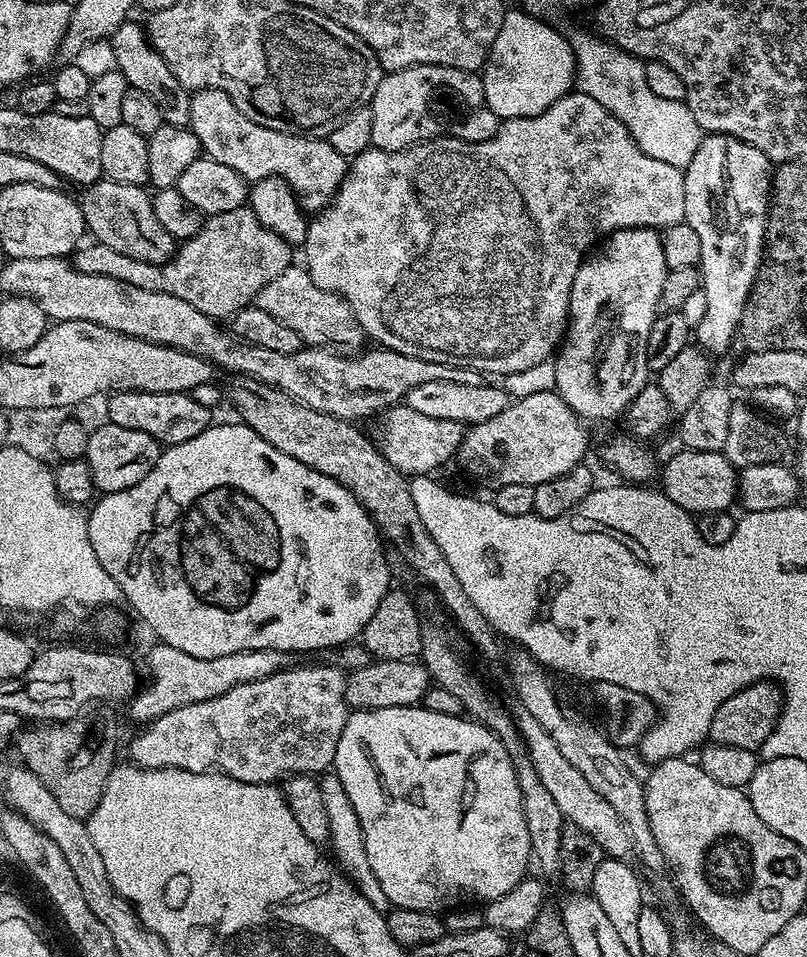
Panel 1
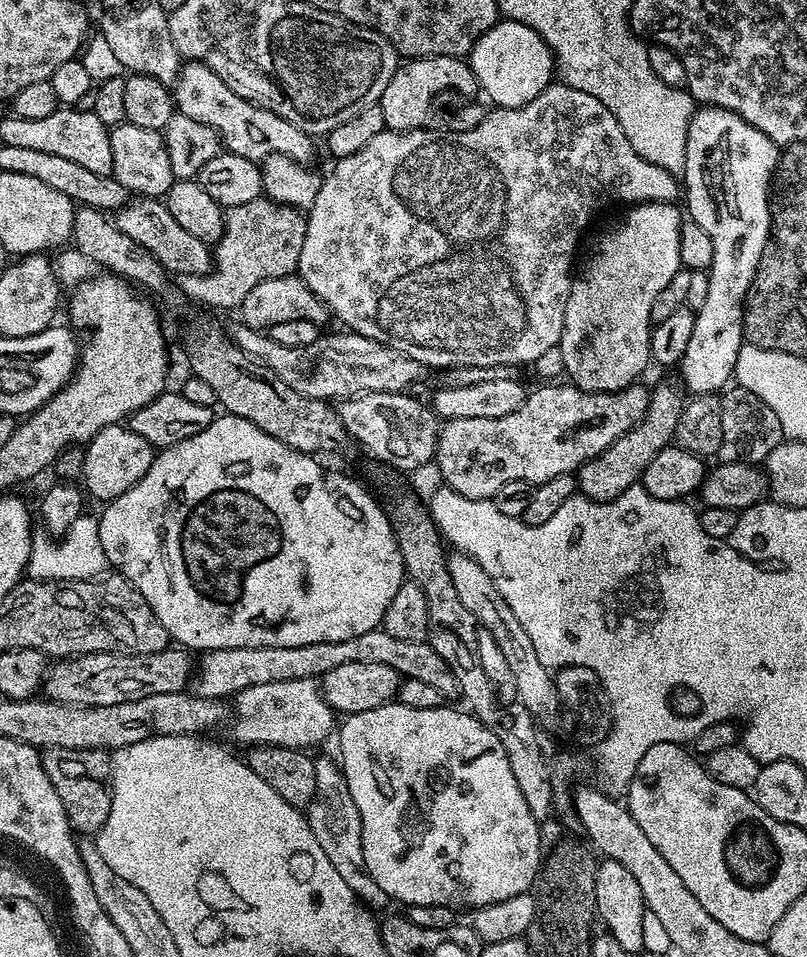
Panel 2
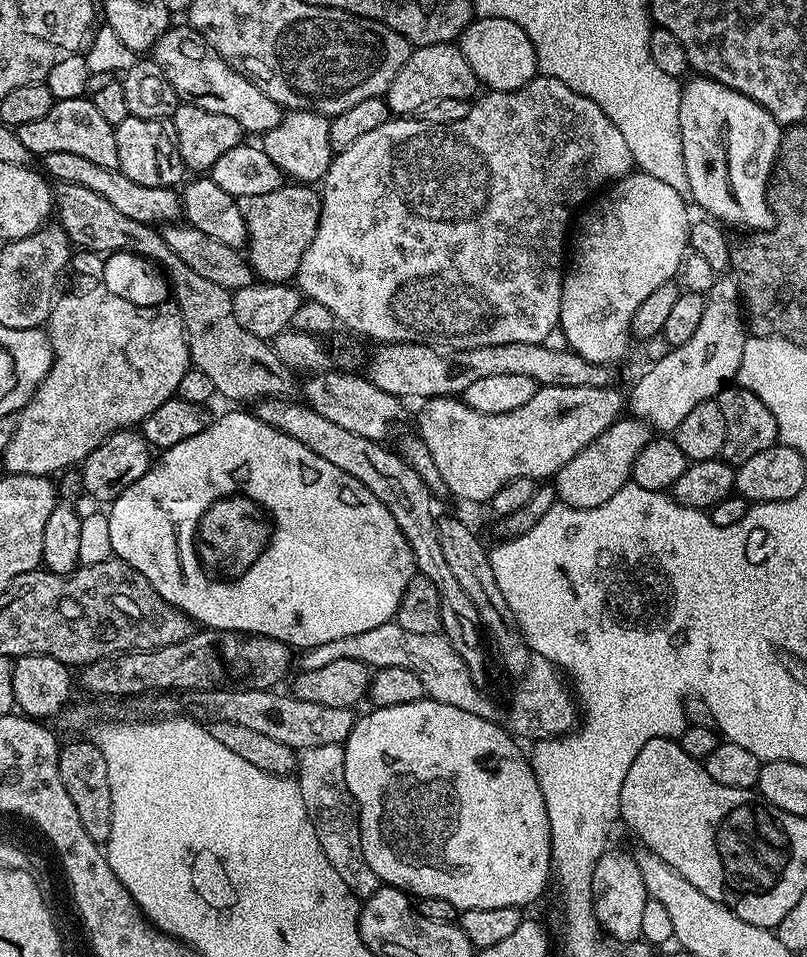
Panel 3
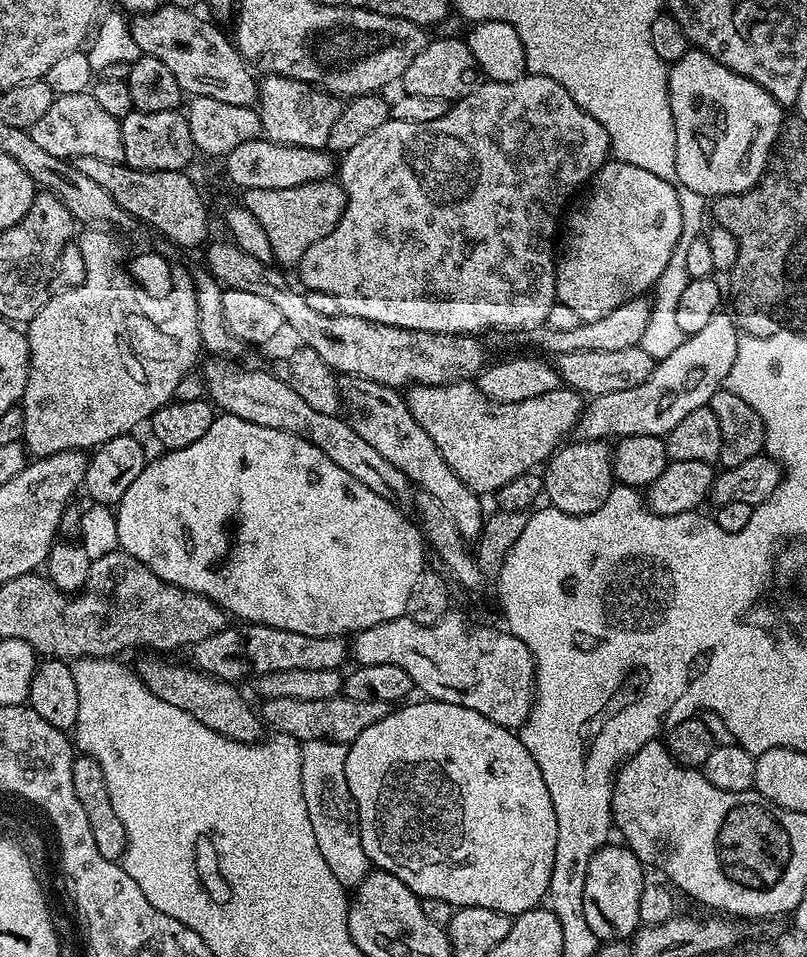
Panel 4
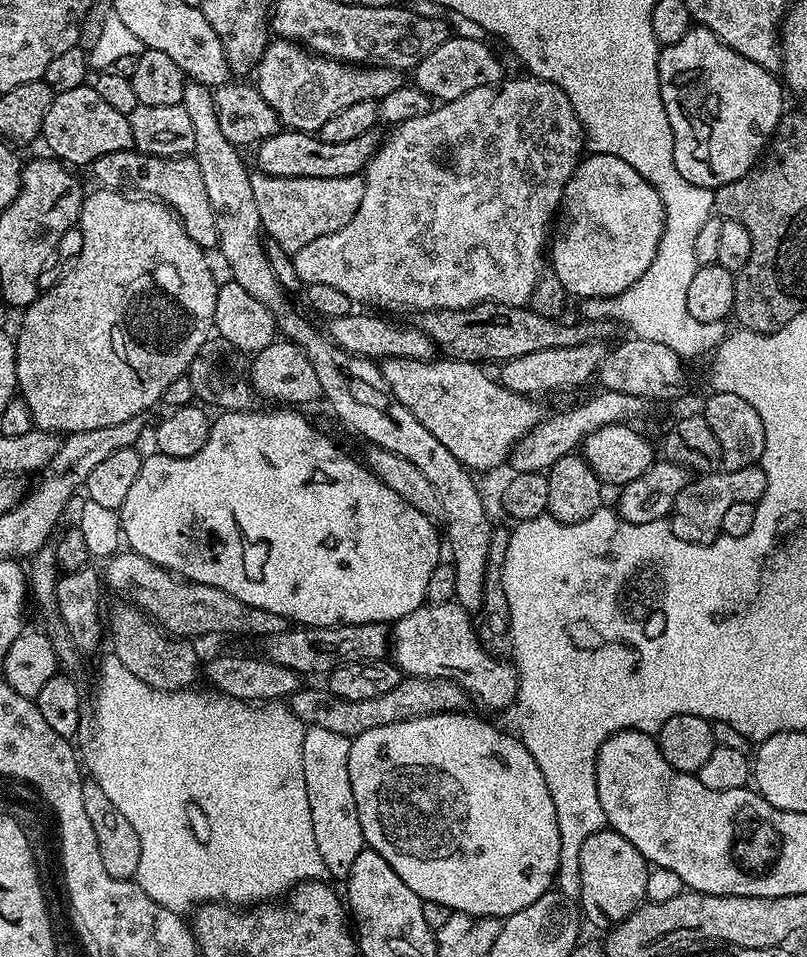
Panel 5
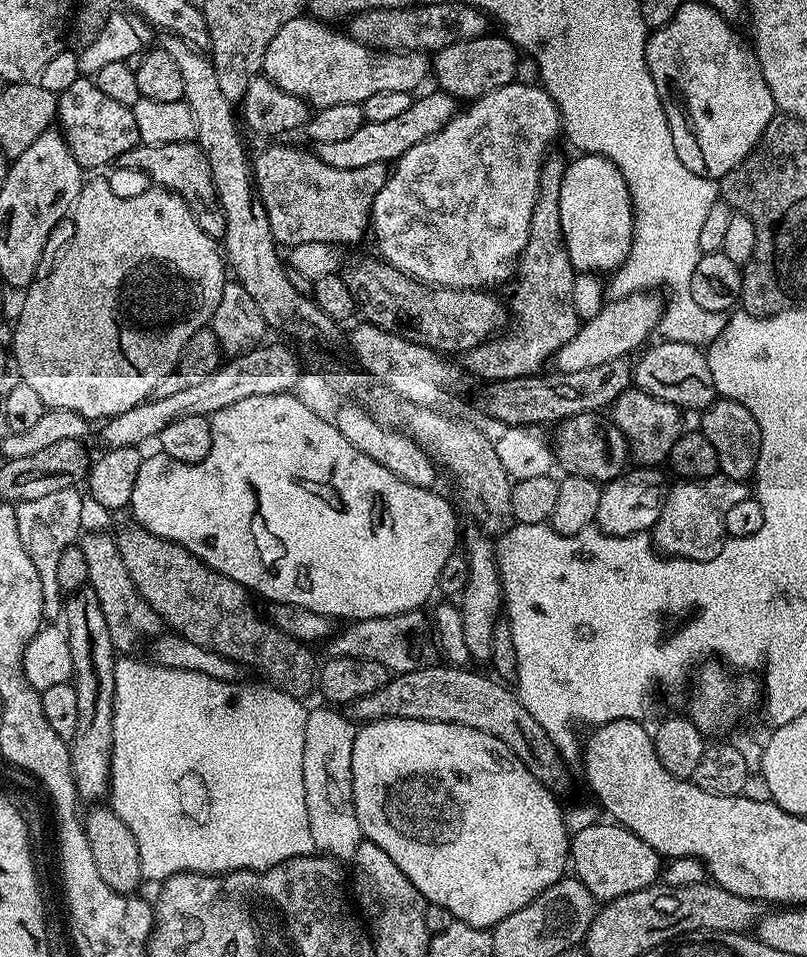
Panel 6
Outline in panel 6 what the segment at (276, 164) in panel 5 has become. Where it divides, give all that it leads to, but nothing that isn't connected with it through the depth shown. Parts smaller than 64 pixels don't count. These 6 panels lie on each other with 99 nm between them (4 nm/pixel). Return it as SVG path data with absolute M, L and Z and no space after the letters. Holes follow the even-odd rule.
M433 90L425 96L417 95L412 101L410 110L406 110L400 117L390 122L365 122L350 138L319 145L318 155L326 166L332 166L338 170L358 170L362 166L375 164L388 166L399 160L402 154L406 154L410 146L418 146L418 142L438 134L438 130L442 130L457 111L456 97L449 96L446 92Z

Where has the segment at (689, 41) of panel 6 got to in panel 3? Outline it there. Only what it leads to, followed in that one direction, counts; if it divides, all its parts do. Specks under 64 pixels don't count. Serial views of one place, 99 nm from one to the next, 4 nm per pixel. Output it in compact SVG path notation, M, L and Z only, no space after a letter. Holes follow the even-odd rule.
M697 75L696 80L692 80L688 85L681 87L678 92L678 103L676 106L676 127L678 129L678 139L682 142L682 158L684 159L684 171L686 172L686 188L696 199L696 204L700 208L705 208L707 215L721 225L732 228L752 228L748 230L767 230L772 227L772 211L768 208L768 177L772 174L772 164L776 161L776 151L780 145L782 135L781 125L776 123L774 117L770 115L758 102L746 98L746 94L738 94L738 90L730 90L730 86L722 86L722 82L711 80L708 76Z

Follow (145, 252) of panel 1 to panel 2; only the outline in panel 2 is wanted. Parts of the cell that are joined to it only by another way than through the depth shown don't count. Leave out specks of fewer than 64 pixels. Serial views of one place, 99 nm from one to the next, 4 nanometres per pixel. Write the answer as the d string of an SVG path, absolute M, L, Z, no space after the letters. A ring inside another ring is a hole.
M136 198L119 209L114 216L116 228L126 234L138 246L142 246L169 274L176 278L186 276L207 276L212 270L214 252L209 245L202 242L202 238L194 238L170 214L167 203L160 198Z

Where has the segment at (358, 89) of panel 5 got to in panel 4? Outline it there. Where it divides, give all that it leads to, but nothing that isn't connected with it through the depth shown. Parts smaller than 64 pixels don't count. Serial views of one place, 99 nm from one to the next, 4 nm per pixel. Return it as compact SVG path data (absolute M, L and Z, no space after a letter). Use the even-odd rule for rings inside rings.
M265 75L258 84L258 111L263 135L269 140L286 146L303 148L324 148L328 142L330 126L342 114L344 104L341 97L285 76Z

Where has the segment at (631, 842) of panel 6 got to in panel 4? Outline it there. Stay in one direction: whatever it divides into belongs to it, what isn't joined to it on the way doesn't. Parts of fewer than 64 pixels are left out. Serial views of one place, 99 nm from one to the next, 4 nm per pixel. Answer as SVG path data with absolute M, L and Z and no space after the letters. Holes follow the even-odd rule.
M605 843L588 860L586 890L582 893L584 913L588 916L590 930L596 932L597 941L628 940L638 928L636 907L642 898L646 883L645 865L623 843Z

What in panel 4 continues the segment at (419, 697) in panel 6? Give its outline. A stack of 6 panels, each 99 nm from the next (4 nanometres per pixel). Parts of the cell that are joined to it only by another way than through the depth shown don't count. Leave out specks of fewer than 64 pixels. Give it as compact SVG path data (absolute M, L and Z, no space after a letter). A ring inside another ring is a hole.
M338 695L334 698L317 698L315 702L302 702L298 698L274 698L263 701L262 720L265 725L273 724L276 732L292 736L295 740L333 740L339 744L351 744L366 726L382 722L390 711L389 701L354 702L354 698Z

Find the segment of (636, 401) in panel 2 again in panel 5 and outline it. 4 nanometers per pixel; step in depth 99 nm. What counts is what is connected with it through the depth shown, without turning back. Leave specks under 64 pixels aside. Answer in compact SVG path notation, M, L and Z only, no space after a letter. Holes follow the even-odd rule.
M390 358L380 364L380 373L390 386L394 398L458 458L465 468L473 473L488 472L491 468L500 468L509 463L512 447L530 430L541 424L546 412L540 409L540 400L531 396L523 396L503 384L492 380L483 372L479 363L470 360L453 360L451 358L436 358L430 360L415 360L414 358Z

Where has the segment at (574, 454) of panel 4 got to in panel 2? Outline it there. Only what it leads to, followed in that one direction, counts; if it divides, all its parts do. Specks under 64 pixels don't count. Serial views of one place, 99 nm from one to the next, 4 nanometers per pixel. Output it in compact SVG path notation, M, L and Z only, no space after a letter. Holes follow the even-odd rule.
M660 384L657 388L653 387L652 401L642 422L634 426L634 430L615 440L605 452L590 458L578 469L575 478L579 495L606 502L616 500L618 494L622 494L627 488L637 487L646 466L650 466L650 461L658 454L658 450L669 447L675 441L678 422L682 418L682 410L686 403L681 385L676 384Z

